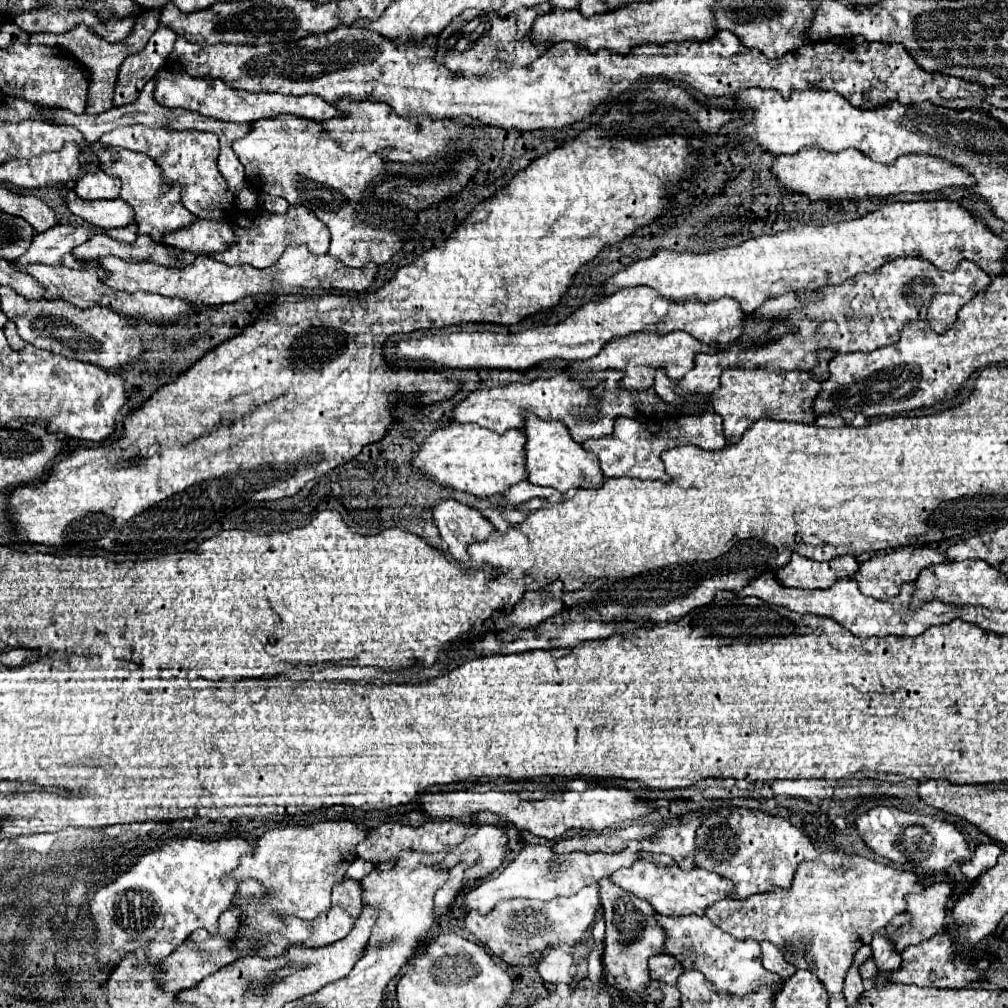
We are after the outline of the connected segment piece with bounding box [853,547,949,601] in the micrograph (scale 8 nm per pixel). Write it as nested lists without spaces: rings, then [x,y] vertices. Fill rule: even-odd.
[[[905,547],[905,549],[891,551],[891,553],[877,553],[871,559],[861,563],[859,571],[853,575],[853,581],[857,581],[861,593],[865,593],[867,597],[873,597],[877,601],[887,601],[889,597],[895,597],[901,591],[903,583],[915,581],[921,569],[927,569],[929,565],[937,565],[945,561],[949,561],[947,555],[931,547]]]

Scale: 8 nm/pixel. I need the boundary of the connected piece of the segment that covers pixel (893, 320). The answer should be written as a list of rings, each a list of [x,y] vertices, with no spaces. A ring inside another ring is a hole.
[[[895,259],[885,263],[873,273],[859,273],[853,279],[847,279],[843,285],[837,287],[821,287],[821,293],[825,297],[811,301],[809,305],[801,305],[795,293],[787,293],[777,299],[769,299],[765,303],[765,313],[769,317],[787,313],[787,319],[777,319],[763,323],[759,321],[749,321],[745,325],[745,333],[741,335],[743,339],[749,337],[759,337],[765,333],[769,325],[775,323],[787,323],[787,325],[797,325],[797,333],[785,335],[779,341],[773,341],[771,345],[763,345],[761,349],[729,349],[725,353],[715,353],[715,355],[697,355],[695,357],[695,367],[677,383],[673,383],[663,369],[657,371],[655,377],[655,391],[657,395],[671,403],[673,407],[681,407],[683,413],[697,415],[697,409],[693,405],[673,393],[675,387],[685,389],[687,395],[703,393],[711,397],[711,393],[719,387],[719,377],[723,369],[727,367],[739,367],[739,369],[765,369],[765,371],[793,371],[793,369],[811,369],[817,365],[815,353],[817,349],[833,349],[835,353],[855,353],[855,351],[873,351],[877,347],[893,345],[899,339],[901,325],[909,325],[909,321],[929,321],[931,329],[935,333],[945,333],[949,325],[957,319],[959,309],[969,303],[977,291],[983,291],[989,287],[991,277],[979,269],[973,261],[961,261],[955,273],[943,273],[935,265],[931,265],[925,259]]]

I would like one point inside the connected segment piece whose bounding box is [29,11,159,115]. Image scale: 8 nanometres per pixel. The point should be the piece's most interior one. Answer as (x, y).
(103, 59)

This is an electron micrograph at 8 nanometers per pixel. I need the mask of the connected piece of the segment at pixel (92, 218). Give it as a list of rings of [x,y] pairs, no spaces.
[[[59,187],[61,197],[65,199],[69,211],[83,221],[101,227],[101,229],[113,229],[113,227],[127,227],[135,215],[133,209],[123,199],[113,201],[85,201],[75,195],[73,189]]]

